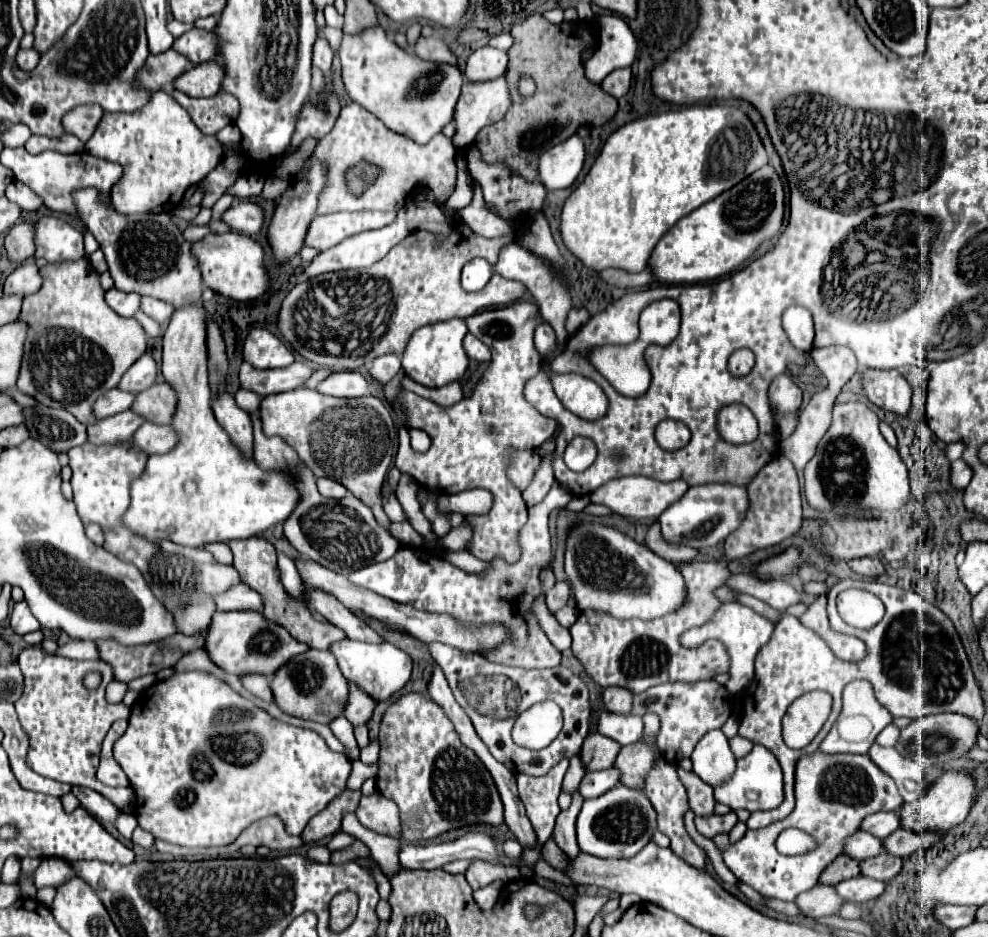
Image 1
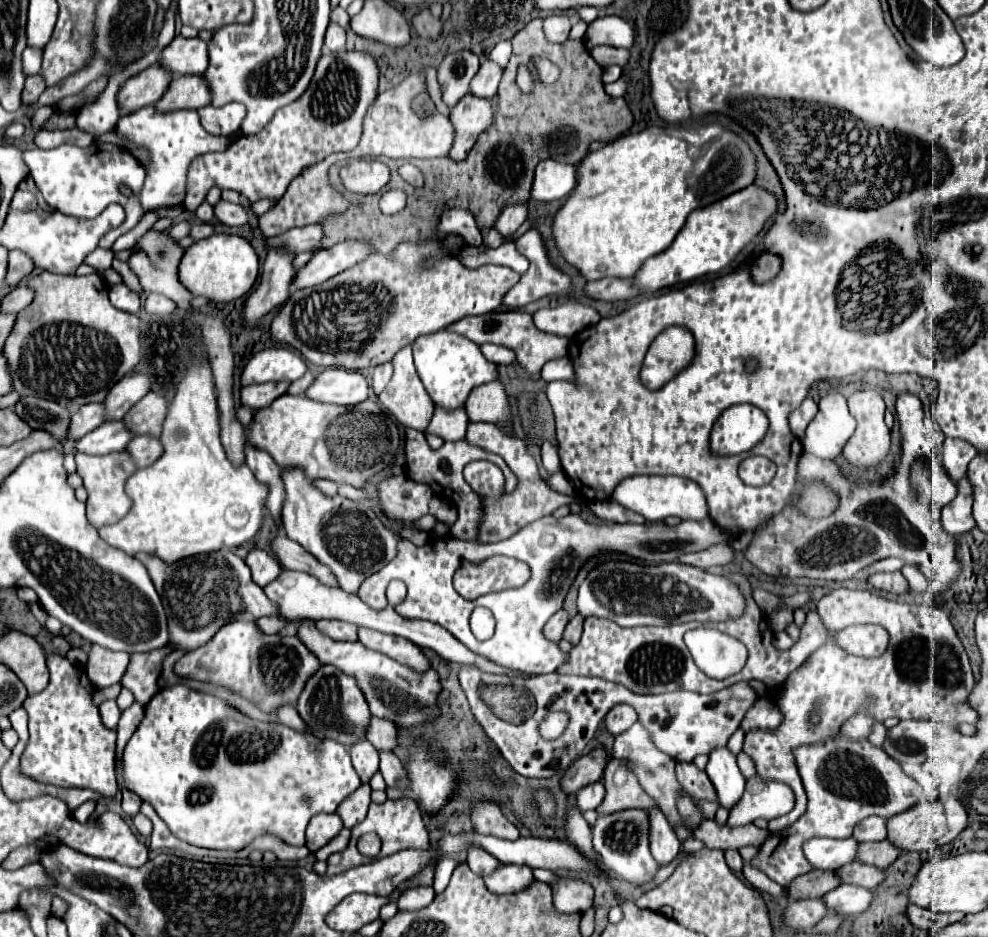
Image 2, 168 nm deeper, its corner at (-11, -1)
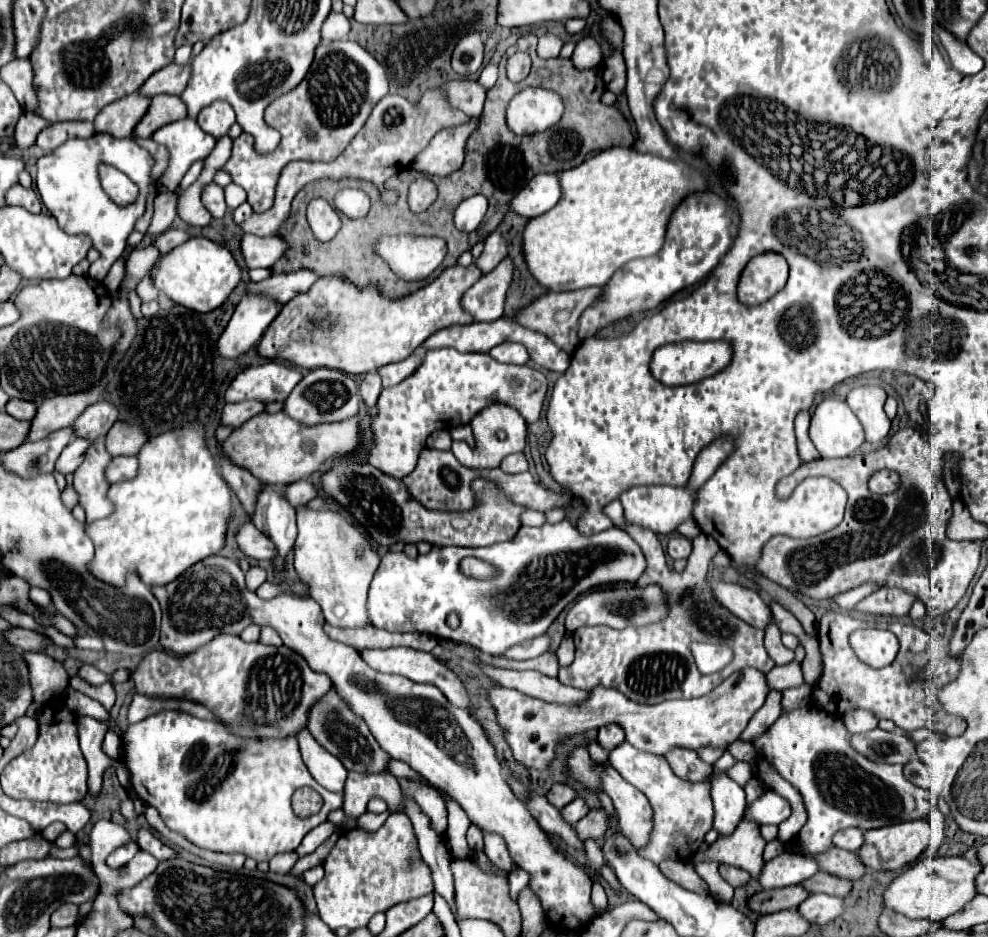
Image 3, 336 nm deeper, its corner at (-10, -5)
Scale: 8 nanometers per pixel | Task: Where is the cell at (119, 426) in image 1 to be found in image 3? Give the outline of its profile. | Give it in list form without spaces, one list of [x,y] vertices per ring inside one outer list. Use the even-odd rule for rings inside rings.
[[[75,438],[75,440],[61,452],[55,468],[57,468],[61,474],[73,472],[77,466],[81,466],[81,460],[85,460],[85,452],[87,452],[89,444],[95,444],[95,442],[93,442],[93,440]]]

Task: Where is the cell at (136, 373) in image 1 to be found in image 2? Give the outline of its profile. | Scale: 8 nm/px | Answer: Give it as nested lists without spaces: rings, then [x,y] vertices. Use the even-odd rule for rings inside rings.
[[[142,374],[124,376],[104,398],[104,420],[122,420],[124,414],[150,390],[150,378]]]

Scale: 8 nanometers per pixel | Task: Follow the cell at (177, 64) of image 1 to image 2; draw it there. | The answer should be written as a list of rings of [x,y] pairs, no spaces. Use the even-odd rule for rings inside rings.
[[[158,64],[142,70],[140,74],[128,78],[126,84],[120,88],[116,96],[118,108],[124,114],[128,114],[146,106],[154,106],[160,100],[160,96],[166,92],[166,88],[170,86],[172,78],[174,76]]]

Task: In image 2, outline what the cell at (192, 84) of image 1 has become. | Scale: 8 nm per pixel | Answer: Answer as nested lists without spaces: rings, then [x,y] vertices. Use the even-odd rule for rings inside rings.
[[[176,76],[166,94],[156,102],[158,112],[198,110],[210,104],[210,88],[200,76]]]

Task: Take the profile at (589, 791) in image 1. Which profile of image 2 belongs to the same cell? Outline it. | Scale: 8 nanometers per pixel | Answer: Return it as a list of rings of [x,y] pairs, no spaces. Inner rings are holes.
[[[594,782],[586,788],[582,788],[580,792],[576,792],[576,808],[580,812],[586,812],[586,810],[596,810],[598,804],[602,802],[602,796],[604,796],[604,788],[602,788],[602,782]]]

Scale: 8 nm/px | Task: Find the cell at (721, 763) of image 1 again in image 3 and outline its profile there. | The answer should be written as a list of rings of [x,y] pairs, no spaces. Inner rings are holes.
[[[717,770],[711,778],[711,798],[715,806],[713,828],[719,830],[721,836],[729,836],[745,814],[745,792],[725,772]]]

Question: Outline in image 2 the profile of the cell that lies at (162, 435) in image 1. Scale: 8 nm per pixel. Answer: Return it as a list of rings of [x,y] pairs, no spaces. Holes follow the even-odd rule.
[[[134,436],[130,440],[130,444],[126,446],[126,452],[134,460],[136,468],[146,468],[146,466],[154,464],[154,460],[158,460],[158,456],[162,454],[162,446],[158,444],[156,438]]]

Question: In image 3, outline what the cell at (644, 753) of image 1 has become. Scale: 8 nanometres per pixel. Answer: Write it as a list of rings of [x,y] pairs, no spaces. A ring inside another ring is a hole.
[[[593,808],[583,820],[579,820],[575,826],[577,834],[581,840],[587,840],[587,838],[595,838],[595,840],[601,840],[605,836],[605,832],[609,830],[609,822],[611,822],[611,816],[607,814],[605,808]]]

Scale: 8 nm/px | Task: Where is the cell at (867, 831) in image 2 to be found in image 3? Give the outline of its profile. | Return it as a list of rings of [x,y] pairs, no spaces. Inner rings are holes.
[[[845,828],[845,830],[835,834],[833,846],[857,852],[861,848],[861,842],[865,842],[863,836],[865,836],[865,830],[861,830],[861,828]]]

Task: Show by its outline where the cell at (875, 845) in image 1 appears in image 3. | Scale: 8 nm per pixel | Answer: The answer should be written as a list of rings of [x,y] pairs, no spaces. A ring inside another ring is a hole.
[[[783,852],[777,858],[769,860],[763,866],[759,884],[765,890],[771,888],[781,888],[781,886],[793,886],[793,884],[801,884],[805,882],[809,876],[813,876],[819,868],[817,860],[811,856],[797,856],[797,854],[789,854]]]

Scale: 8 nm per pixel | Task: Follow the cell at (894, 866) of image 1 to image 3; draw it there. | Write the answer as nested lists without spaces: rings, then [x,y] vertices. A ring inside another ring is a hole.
[[[817,872],[809,880],[805,880],[803,886],[811,894],[825,892],[825,894],[831,894],[831,896],[847,896],[849,888],[853,888],[853,882],[845,880],[845,878],[839,878],[839,876],[833,876],[829,872]]]

